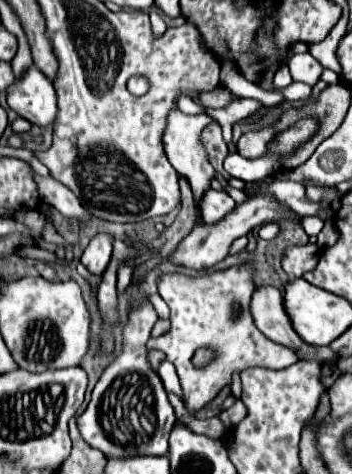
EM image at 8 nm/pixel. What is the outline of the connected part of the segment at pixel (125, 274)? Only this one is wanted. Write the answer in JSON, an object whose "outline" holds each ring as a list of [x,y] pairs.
{"outline":[[[122,263],[120,269],[118,269],[118,293],[124,293],[124,289],[130,285],[130,279],[132,279],[132,263]]]}

